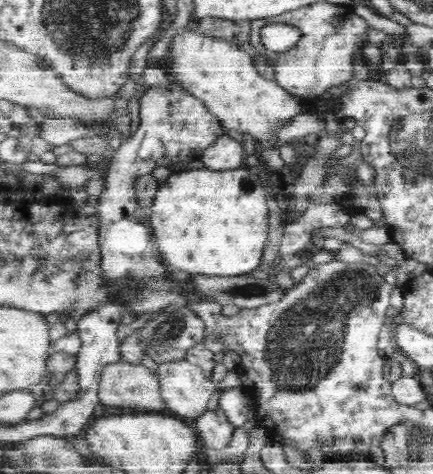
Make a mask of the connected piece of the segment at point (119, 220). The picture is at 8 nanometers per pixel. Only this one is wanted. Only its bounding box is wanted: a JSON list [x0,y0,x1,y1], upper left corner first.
[97,82,230,315]

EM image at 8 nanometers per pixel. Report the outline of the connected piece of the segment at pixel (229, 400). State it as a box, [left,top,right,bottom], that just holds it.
[218,388,255,429]

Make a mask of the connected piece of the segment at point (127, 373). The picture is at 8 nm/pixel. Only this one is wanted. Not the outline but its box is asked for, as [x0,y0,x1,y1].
[98,362,166,410]

